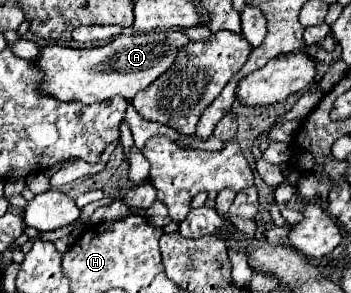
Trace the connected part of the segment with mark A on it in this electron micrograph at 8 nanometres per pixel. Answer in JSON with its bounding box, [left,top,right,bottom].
[36,30,190,104]

